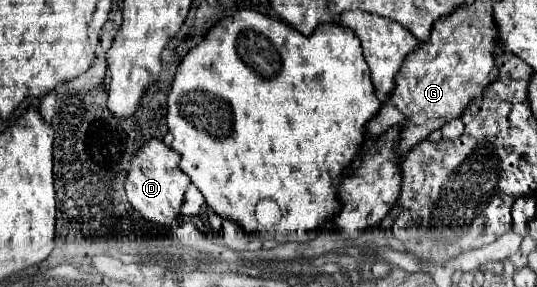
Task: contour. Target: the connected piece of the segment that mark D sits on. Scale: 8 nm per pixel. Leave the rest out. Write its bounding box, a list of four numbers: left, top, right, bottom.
[125,139,189,227]

